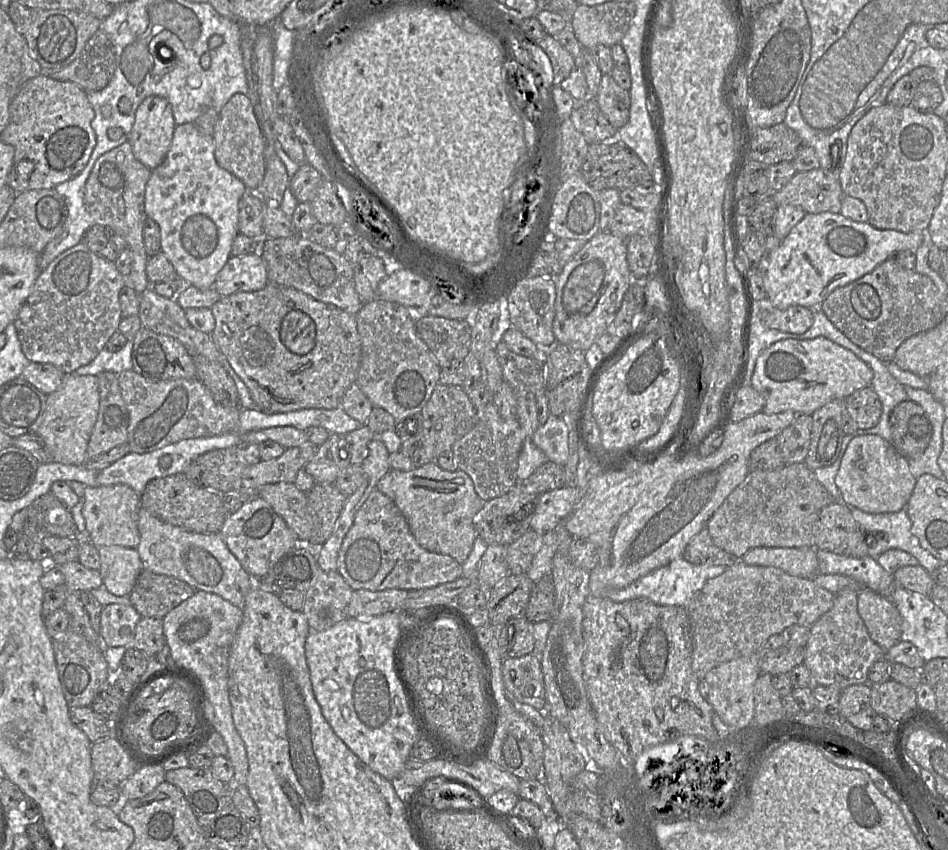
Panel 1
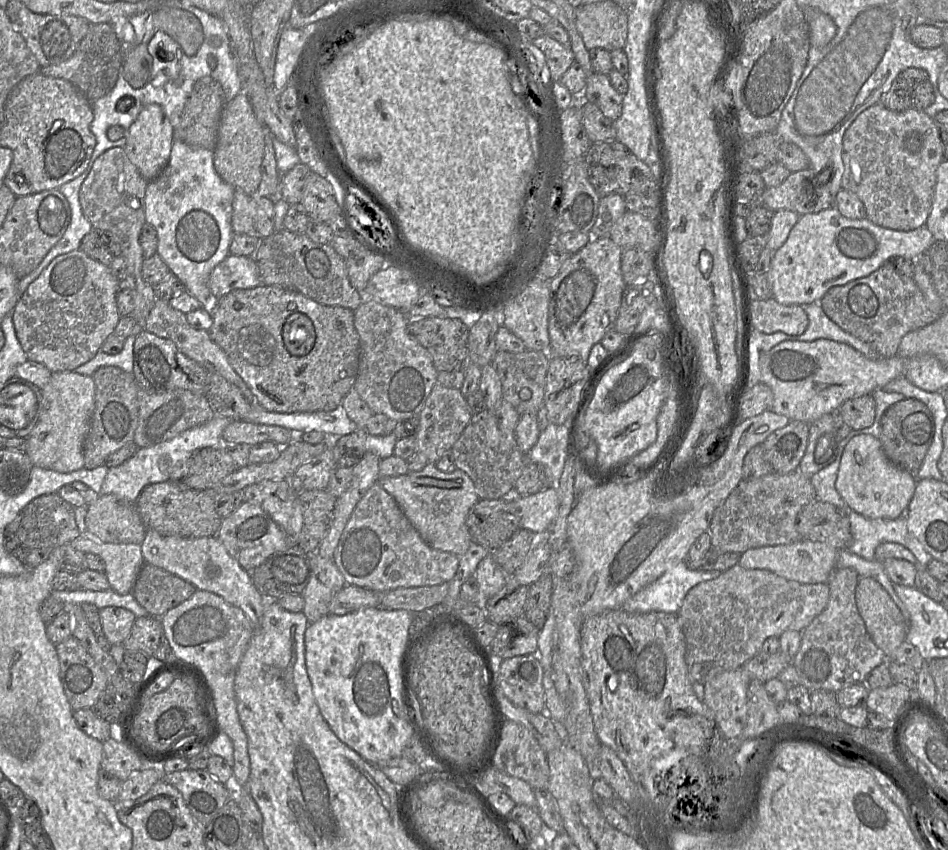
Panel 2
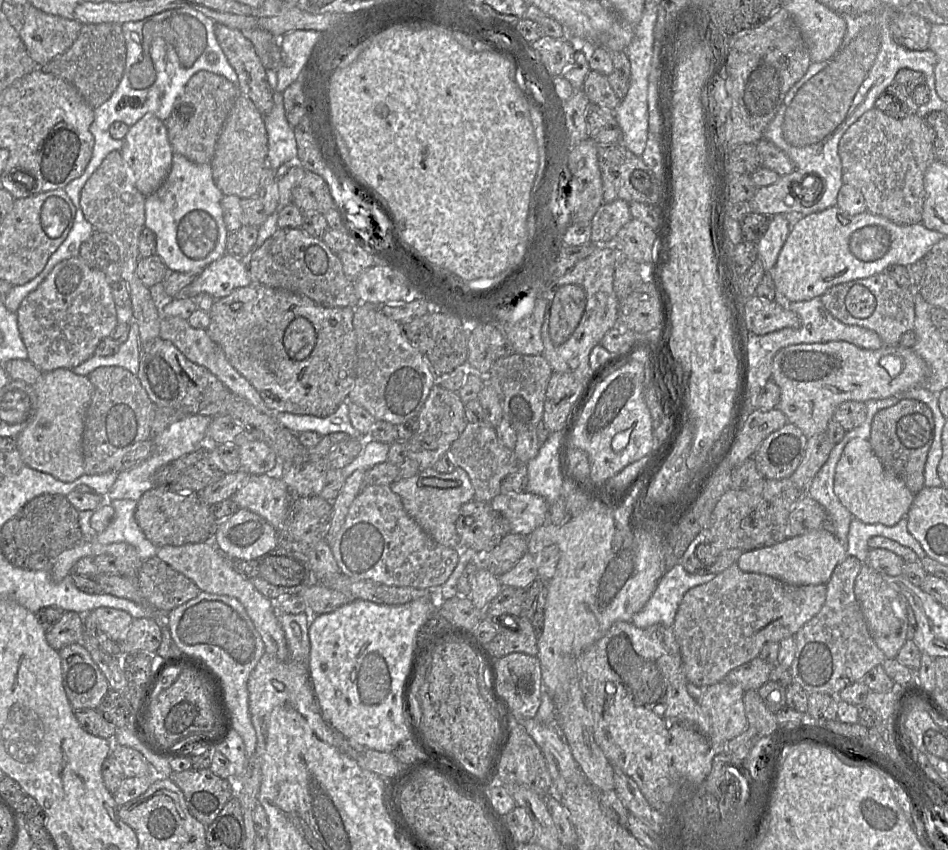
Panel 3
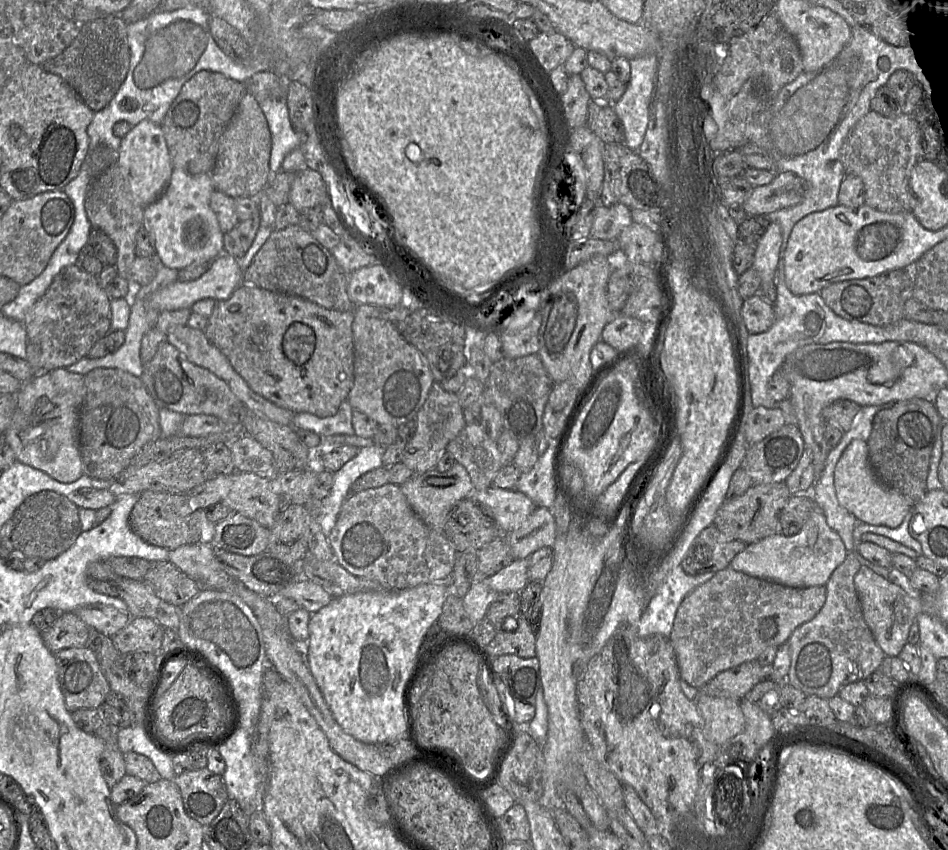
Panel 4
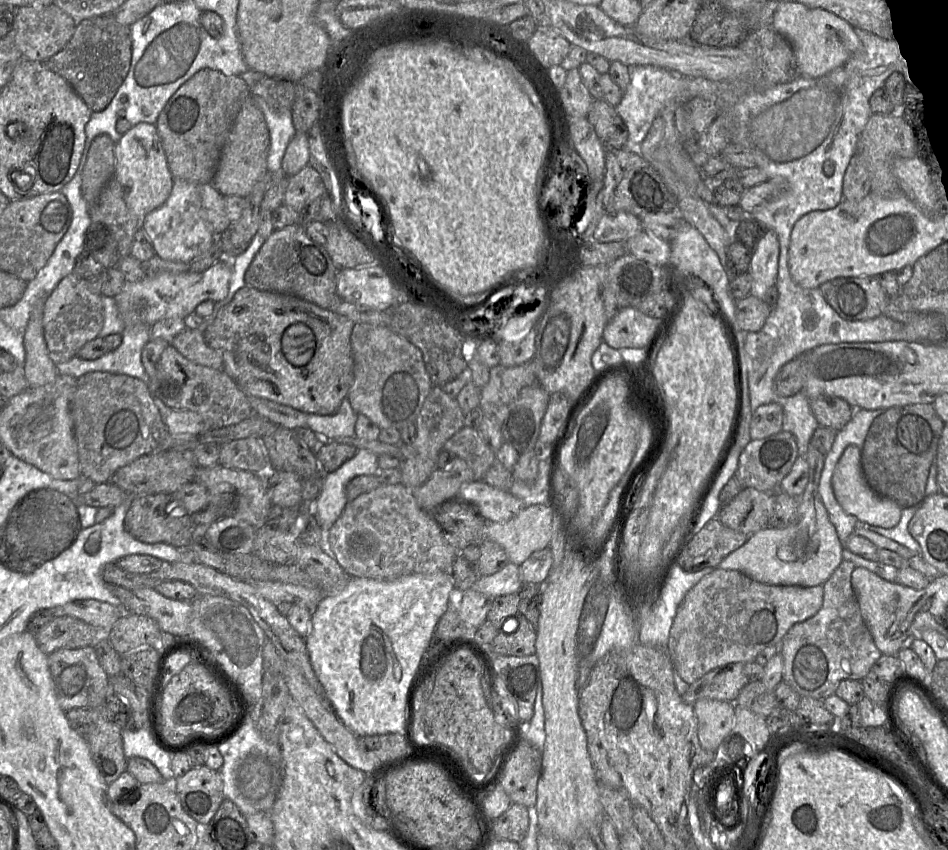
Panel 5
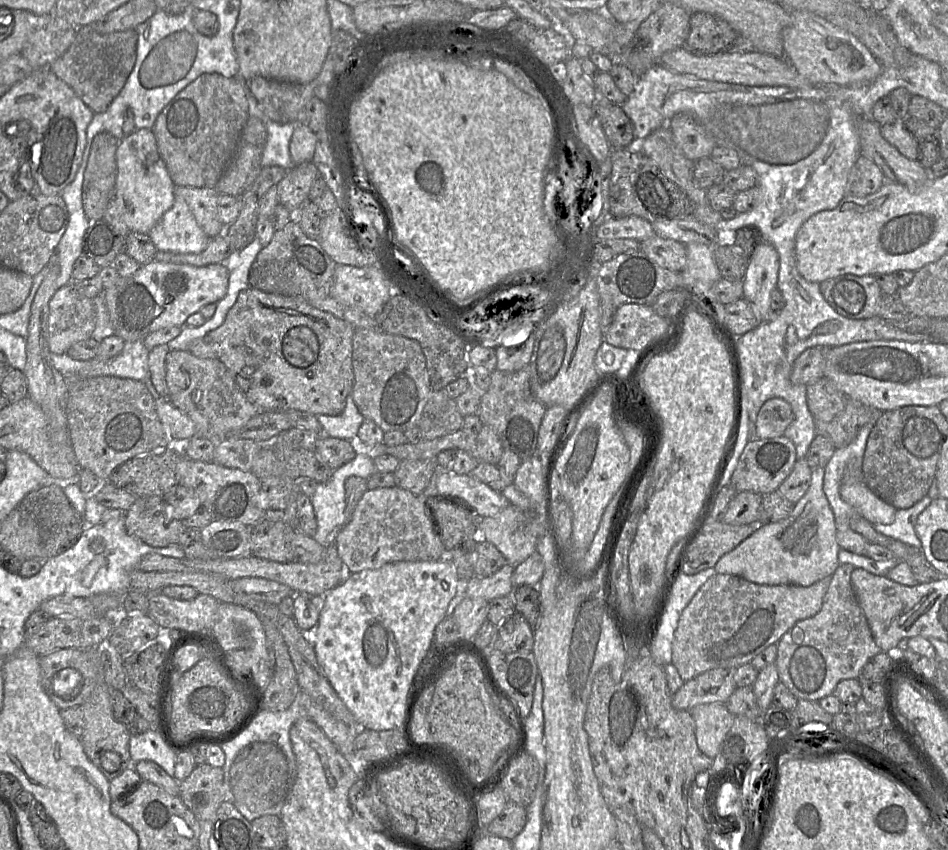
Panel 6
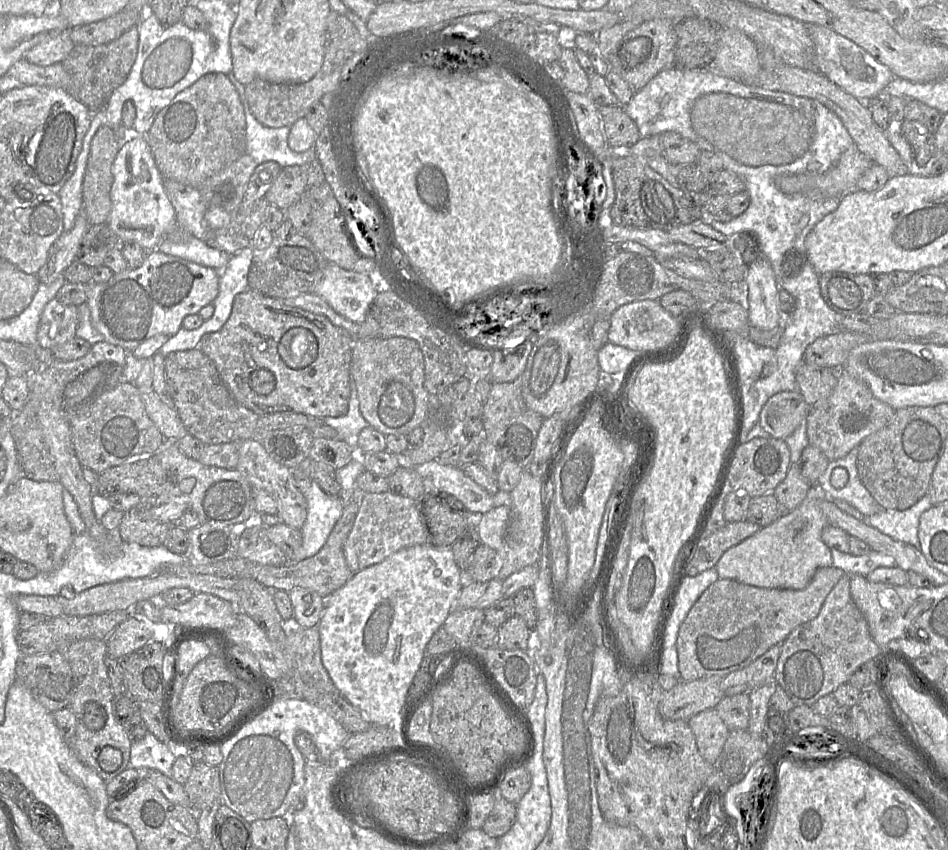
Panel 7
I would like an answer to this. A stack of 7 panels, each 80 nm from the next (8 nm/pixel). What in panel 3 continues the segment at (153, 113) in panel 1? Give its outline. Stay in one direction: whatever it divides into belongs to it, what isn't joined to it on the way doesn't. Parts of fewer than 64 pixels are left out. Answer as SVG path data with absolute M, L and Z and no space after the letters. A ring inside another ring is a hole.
M146 113L134 125L129 126L120 153L133 173L138 191L145 197L155 192L170 170L174 153L168 140L165 121L152 113Z

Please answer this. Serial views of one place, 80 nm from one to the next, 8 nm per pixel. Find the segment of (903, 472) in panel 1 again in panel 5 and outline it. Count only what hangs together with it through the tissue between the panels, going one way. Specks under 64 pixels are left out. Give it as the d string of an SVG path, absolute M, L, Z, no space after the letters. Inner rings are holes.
M849 445L844 450L834 469L832 487L838 503L846 512L855 516L858 522L883 528L892 528L899 523L902 508L879 496L870 487L862 471L861 449L858 446Z

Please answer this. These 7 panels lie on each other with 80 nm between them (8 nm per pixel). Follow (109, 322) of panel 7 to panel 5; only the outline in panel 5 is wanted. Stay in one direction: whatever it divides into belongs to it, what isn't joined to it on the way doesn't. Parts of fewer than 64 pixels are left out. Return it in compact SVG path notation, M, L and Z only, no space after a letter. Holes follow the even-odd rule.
M221 259L201 273L158 273L136 282L125 282L121 291L114 296L119 314L126 325L148 325L169 318L185 319L195 312L196 307L206 300L219 302L229 291L232 275L232 259Z

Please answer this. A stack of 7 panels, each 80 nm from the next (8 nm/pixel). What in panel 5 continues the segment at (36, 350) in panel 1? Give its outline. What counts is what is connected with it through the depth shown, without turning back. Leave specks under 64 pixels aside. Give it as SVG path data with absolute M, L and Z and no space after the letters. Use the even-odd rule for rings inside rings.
M71 273L64 277L44 302L43 329L49 357L55 364L67 362L77 356L78 351L89 341L97 338L104 325L102 295L93 293L88 287L88 279Z

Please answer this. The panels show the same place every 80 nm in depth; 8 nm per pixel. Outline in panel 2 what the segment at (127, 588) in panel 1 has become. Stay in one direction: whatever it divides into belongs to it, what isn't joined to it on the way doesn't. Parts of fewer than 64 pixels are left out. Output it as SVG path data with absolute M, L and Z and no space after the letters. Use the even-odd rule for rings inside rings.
M88 531L80 533L69 544L83 553L96 554L104 561L104 574L111 590L118 594L132 592L144 563L139 544L103 542Z

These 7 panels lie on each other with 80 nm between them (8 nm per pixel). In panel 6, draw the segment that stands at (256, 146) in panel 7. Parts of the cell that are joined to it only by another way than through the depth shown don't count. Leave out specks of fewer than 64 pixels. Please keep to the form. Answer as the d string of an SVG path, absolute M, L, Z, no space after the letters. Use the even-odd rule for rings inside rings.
M263 115L261 121L267 130L267 142L262 153L261 166L280 166L285 170L293 168L296 164L291 158L289 144L296 123L279 124Z

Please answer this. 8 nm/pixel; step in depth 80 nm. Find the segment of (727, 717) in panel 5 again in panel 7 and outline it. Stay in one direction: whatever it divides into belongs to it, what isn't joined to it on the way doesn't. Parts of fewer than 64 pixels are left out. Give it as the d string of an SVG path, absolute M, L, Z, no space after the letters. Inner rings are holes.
M716 709L704 710L688 720L701 756L712 765L721 754L729 736L729 728Z

